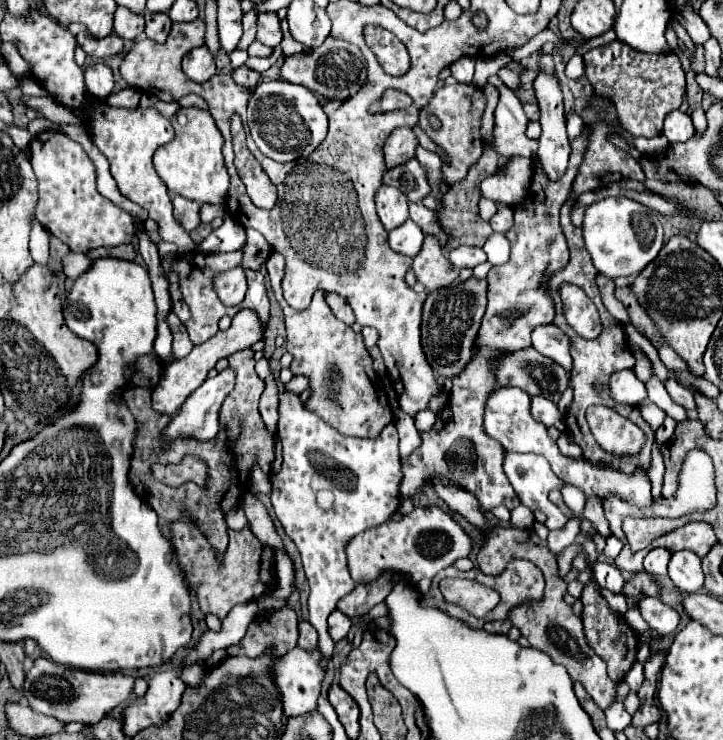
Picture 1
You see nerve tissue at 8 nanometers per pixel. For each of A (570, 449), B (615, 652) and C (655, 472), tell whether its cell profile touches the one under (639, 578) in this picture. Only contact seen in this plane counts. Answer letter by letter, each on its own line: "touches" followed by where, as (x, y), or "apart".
A: apart
B: apart
C: apart

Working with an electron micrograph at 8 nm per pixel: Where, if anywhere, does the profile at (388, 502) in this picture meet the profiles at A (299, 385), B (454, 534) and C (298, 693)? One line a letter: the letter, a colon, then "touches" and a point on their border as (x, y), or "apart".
A: touches (291, 391)
B: touches (349, 542)
C: touches (320, 659)

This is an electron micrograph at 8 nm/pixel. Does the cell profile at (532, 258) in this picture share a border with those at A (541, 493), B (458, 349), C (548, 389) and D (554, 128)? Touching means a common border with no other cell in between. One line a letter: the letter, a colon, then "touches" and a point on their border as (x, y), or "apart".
A: touches (509, 480)
B: touches (478, 329)
C: touches (501, 358)
D: touches (566, 169)

